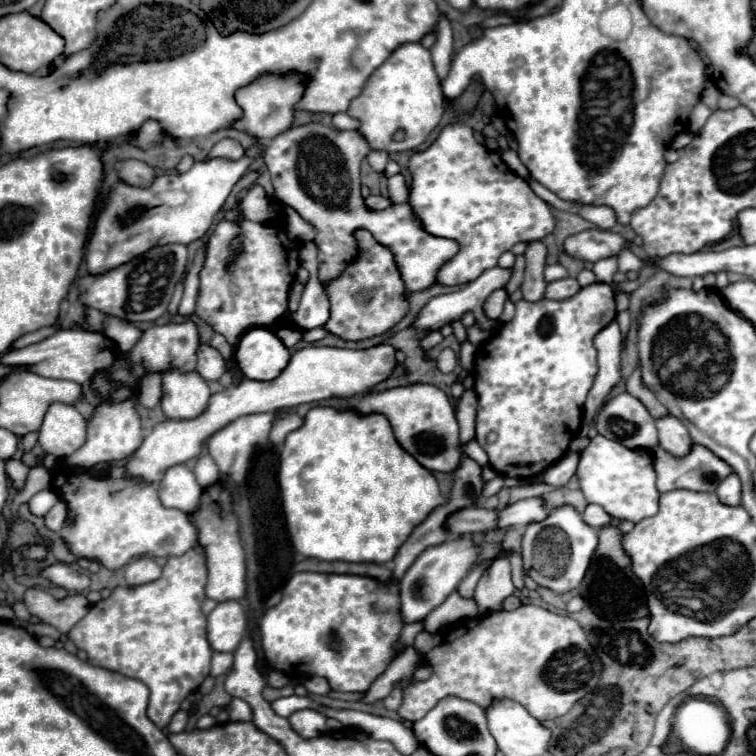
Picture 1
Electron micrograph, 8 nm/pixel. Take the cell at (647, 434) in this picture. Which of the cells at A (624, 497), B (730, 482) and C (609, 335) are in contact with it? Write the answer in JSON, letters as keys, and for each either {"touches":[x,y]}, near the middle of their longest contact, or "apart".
{"A":{"touches":[622,443]},"B":"apart","C":{"touches":[599,407]}}

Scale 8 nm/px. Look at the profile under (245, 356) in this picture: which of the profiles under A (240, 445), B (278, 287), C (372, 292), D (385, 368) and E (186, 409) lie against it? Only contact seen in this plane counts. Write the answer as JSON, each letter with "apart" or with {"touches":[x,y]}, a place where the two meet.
{"A":"apart","B":{"touches":[253,327]},"C":"apart","D":{"touches":[273,377]},"E":"apart"}

